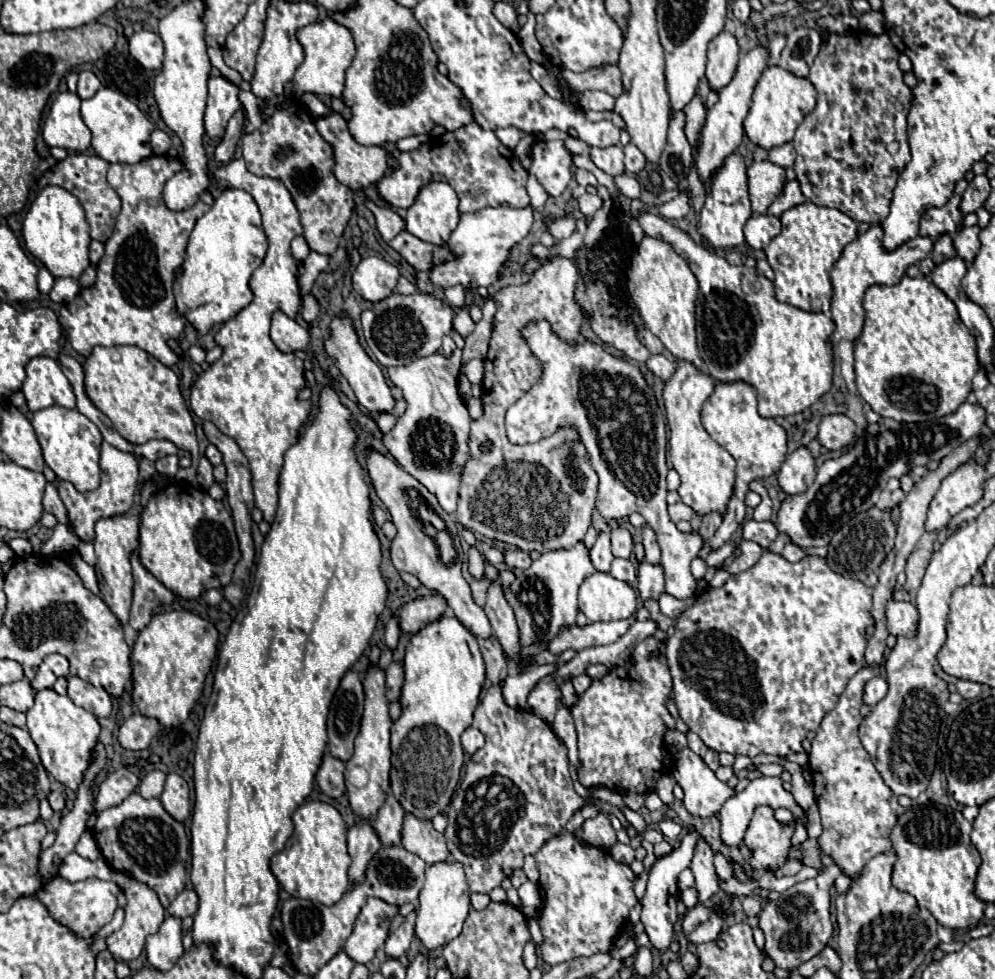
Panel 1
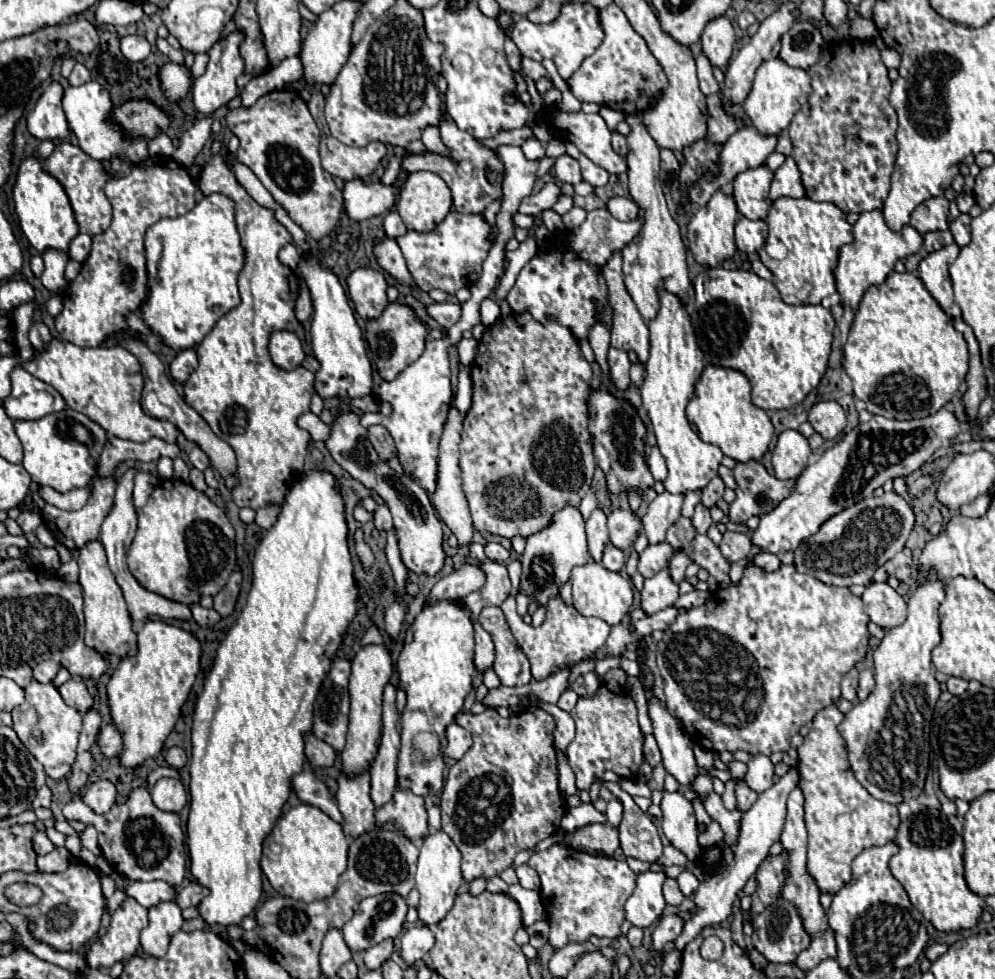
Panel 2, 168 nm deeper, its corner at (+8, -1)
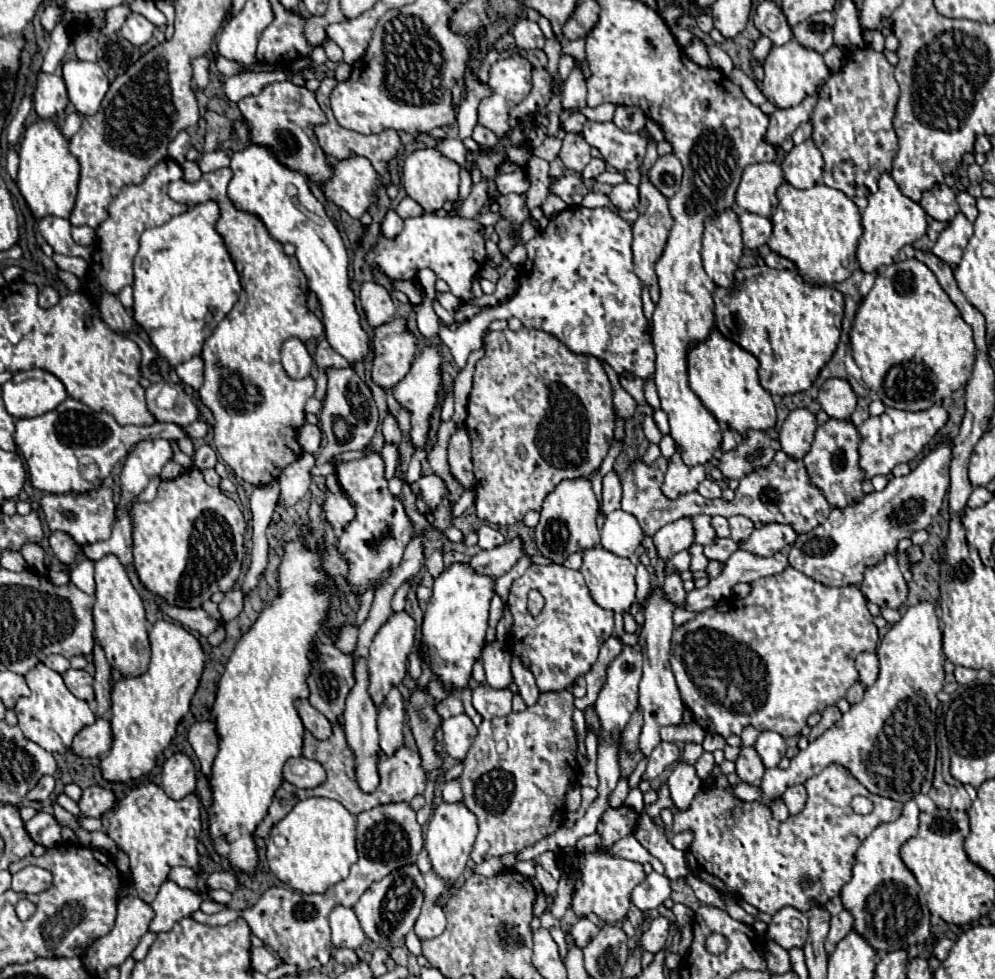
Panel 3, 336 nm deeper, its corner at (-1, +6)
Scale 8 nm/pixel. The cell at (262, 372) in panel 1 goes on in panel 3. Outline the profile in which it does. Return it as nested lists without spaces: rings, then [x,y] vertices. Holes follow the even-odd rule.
[[[220,168],[204,174],[198,182],[176,180],[168,186],[168,194],[188,206],[208,200],[220,204],[216,230],[224,236],[232,254],[244,296],[204,342],[200,354],[204,360],[204,384],[198,392],[204,406],[214,414],[214,444],[222,460],[234,470],[236,478],[252,486],[266,486],[302,456],[298,432],[306,424],[304,406],[316,392],[312,376],[294,380],[286,374],[280,364],[280,346],[292,336],[312,338],[312,328],[320,328],[322,334],[324,326],[306,306],[308,280],[298,260],[284,254],[282,244],[270,238],[266,224],[256,214],[238,210],[228,198],[226,186],[232,176],[230,168]]]

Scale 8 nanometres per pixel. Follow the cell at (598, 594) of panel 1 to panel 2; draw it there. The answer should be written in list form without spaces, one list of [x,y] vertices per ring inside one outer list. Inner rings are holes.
[[[589,561],[585,565],[573,567],[571,583],[573,583],[573,607],[585,617],[599,617],[599,619],[607,621],[609,625],[617,625],[621,621],[621,617],[627,615],[629,607],[633,605],[631,583],[625,577],[621,577],[619,573],[605,569],[597,561]]]

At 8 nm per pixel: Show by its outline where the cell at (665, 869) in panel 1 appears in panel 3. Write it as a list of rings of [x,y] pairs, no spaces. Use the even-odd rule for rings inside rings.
[[[658,872],[648,874],[648,878],[632,890],[632,904],[642,912],[662,906],[668,898],[670,898],[670,880]]]

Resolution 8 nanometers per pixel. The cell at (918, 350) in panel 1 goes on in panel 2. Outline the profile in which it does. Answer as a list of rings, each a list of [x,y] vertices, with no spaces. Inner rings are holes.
[[[891,271],[881,285],[873,285],[865,291],[843,351],[843,369],[853,381],[855,397],[867,403],[869,413],[889,419],[923,419],[935,413],[959,391],[969,369],[969,353],[963,335],[955,331],[951,317],[931,297],[923,281],[909,271]]]

